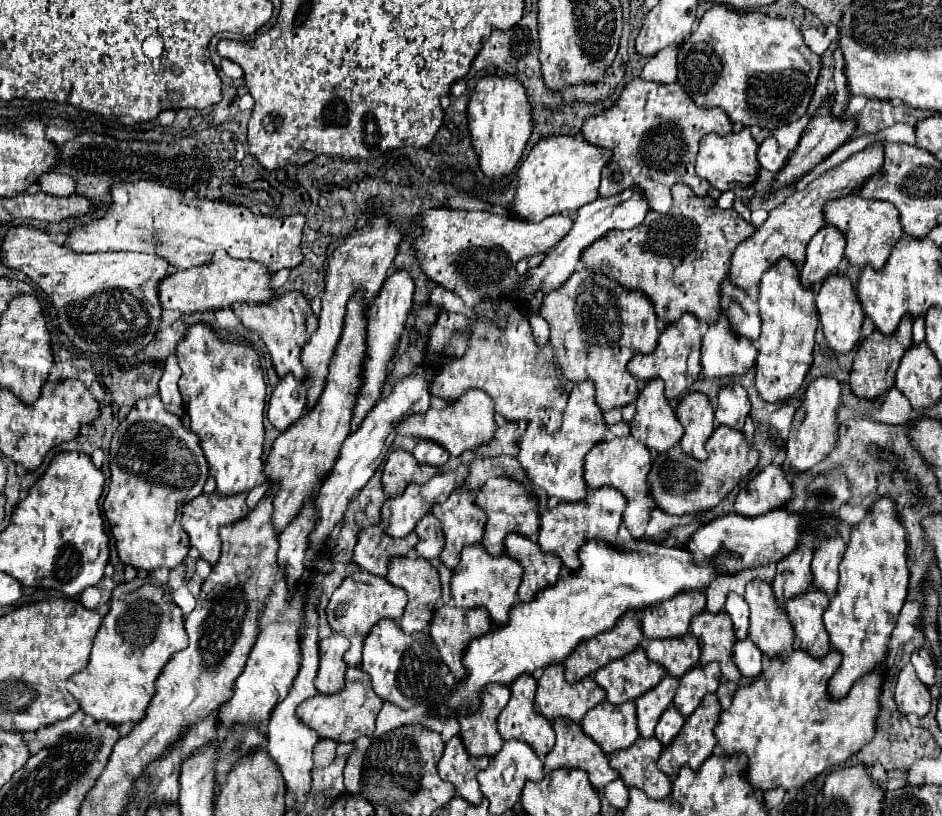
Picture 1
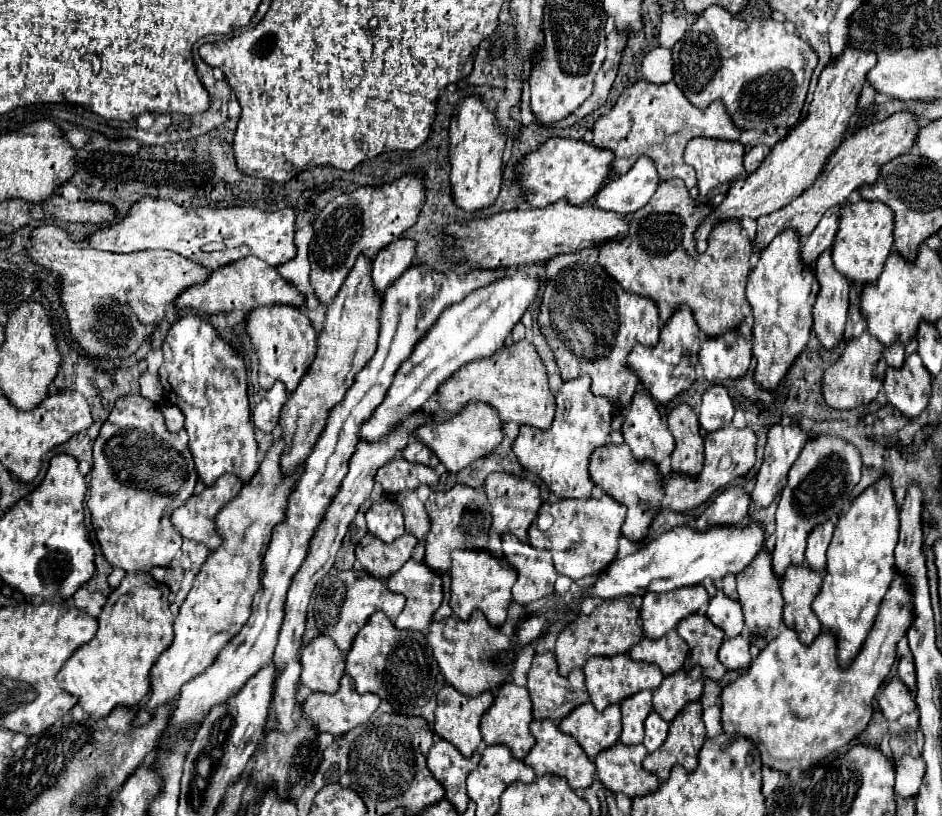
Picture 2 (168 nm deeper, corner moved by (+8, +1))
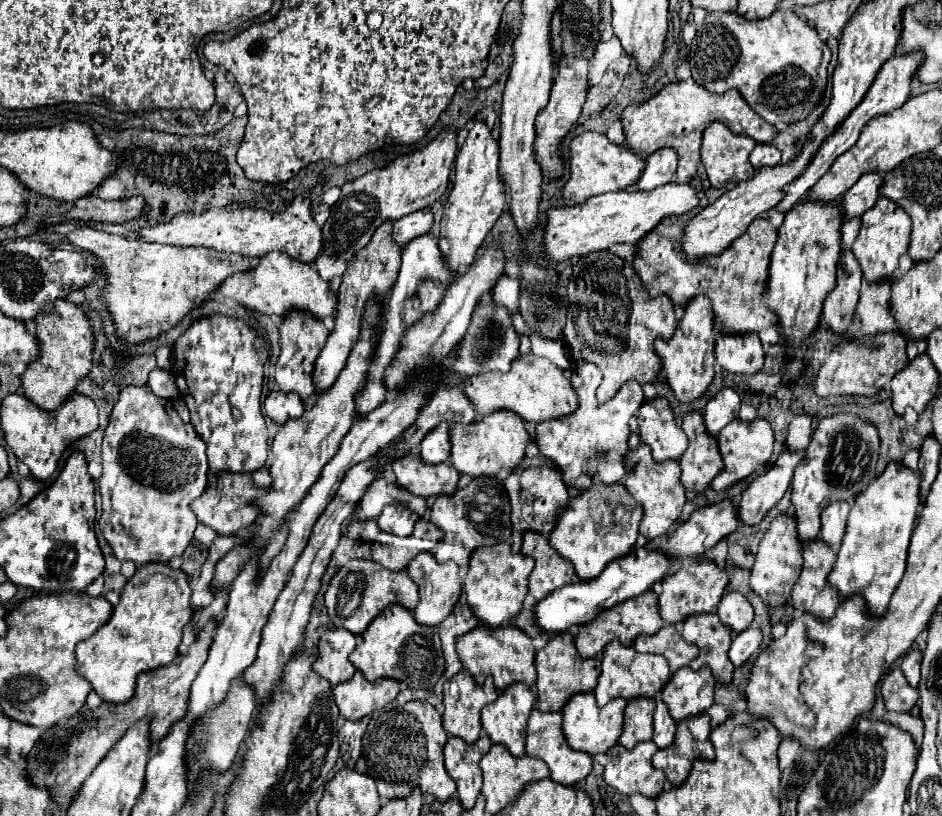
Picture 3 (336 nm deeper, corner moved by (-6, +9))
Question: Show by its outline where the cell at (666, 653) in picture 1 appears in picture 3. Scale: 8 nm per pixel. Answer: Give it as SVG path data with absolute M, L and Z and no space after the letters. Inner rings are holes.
M674 625L662 627L656 635L638 635L632 647L638 653L656 653L666 657L672 673L690 665L690 661L696 657L696 645L684 643Z

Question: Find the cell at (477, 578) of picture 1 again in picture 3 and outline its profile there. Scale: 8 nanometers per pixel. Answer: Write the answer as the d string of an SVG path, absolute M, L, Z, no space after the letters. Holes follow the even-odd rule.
M508 543L494 547L480 547L470 557L470 569L464 579L464 591L472 613L488 627L502 627L512 621L528 593L528 577L534 569L534 559L522 553L512 553Z

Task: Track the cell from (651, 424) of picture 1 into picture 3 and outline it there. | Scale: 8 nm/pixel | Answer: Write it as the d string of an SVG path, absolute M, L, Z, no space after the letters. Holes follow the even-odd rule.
M656 397L654 401L644 403L638 409L638 425L640 439L652 449L652 457L656 461L678 461L684 455L688 437L684 437L684 431L676 425L674 413L666 399Z

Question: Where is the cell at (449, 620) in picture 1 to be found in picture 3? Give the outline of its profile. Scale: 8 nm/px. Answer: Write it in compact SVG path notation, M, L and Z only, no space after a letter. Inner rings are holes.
M512 625L496 629L478 627L458 639L456 651L460 655L462 665L472 673L478 685L482 685L488 675L494 679L498 691L508 689L512 683L524 683L526 687L532 687L536 683L536 669L534 669L536 651L532 647L532 639Z

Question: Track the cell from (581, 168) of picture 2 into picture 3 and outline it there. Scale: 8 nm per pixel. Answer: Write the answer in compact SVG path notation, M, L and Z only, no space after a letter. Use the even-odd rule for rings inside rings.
M582 133L572 139L570 145L570 179L562 189L562 197L570 203L584 203L588 197L608 193L608 191L622 191L632 187L642 171L646 167L646 161L632 153L626 147L614 145L606 135L602 133Z

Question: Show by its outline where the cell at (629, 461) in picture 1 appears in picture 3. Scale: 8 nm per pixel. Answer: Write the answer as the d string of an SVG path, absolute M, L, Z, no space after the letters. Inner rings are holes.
M640 445L636 451L630 451L626 457L626 477L624 485L632 493L632 497L642 503L644 507L644 519L640 525L640 533L646 539L664 537L670 529L670 525L680 517L682 507L686 503L686 491L680 482L680 468L676 464L660 465L652 459L648 445Z

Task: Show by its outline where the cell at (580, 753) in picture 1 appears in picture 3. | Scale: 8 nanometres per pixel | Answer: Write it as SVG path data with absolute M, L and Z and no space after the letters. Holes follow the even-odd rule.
M542 711L530 713L526 727L526 753L530 757L540 757L542 761L546 761L546 765L550 767L550 777L566 787L582 781L592 769L592 757L588 757L584 751L574 751L564 741L562 713L542 713Z

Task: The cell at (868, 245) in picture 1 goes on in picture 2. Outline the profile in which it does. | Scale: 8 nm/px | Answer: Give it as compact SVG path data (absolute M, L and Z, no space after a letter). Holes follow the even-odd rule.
M846 201L840 207L840 225L832 245L832 259L836 269L848 277L850 281L858 283L872 283L880 277L886 257L890 255L892 247L892 211L880 201Z

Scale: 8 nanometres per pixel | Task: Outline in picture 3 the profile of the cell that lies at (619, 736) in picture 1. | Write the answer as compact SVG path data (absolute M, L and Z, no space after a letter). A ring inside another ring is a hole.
M576 693L568 703L564 705L562 711L562 731L568 741L568 745L576 751L584 751L588 755L596 753L606 753L612 745L616 745L622 729L622 719L624 719L624 707L626 701L610 701L606 707L598 707L594 693Z

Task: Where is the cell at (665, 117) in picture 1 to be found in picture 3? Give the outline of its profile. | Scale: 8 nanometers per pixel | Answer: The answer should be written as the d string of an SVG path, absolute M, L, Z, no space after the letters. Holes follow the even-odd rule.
M694 79L678 81L666 85L656 97L652 97L646 103L630 105L622 117L620 117L626 133L626 147L638 153L640 157L652 155L656 149L662 147L674 147L678 153L678 171L676 181L688 183L696 175L696 167L700 161L700 139L702 131L712 121L722 121L734 133L744 133L752 137L756 143L770 143L776 137L776 127L766 123L762 117L758 117L752 107L742 99L738 91L726 91L724 95L712 95L704 87L700 87Z

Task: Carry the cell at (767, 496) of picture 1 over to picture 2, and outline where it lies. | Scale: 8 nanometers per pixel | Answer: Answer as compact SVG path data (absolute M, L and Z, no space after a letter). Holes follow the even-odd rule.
M726 487L716 495L708 509L696 519L696 529L706 529L708 525L736 525L750 521L750 493L744 487Z

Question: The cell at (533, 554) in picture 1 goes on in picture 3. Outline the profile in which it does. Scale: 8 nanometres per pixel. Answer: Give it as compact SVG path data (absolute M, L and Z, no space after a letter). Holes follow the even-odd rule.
M550 549L548 553L538 555L536 559L536 567L530 573L530 595L538 601L552 593L552 589L572 583L572 577L574 565Z

